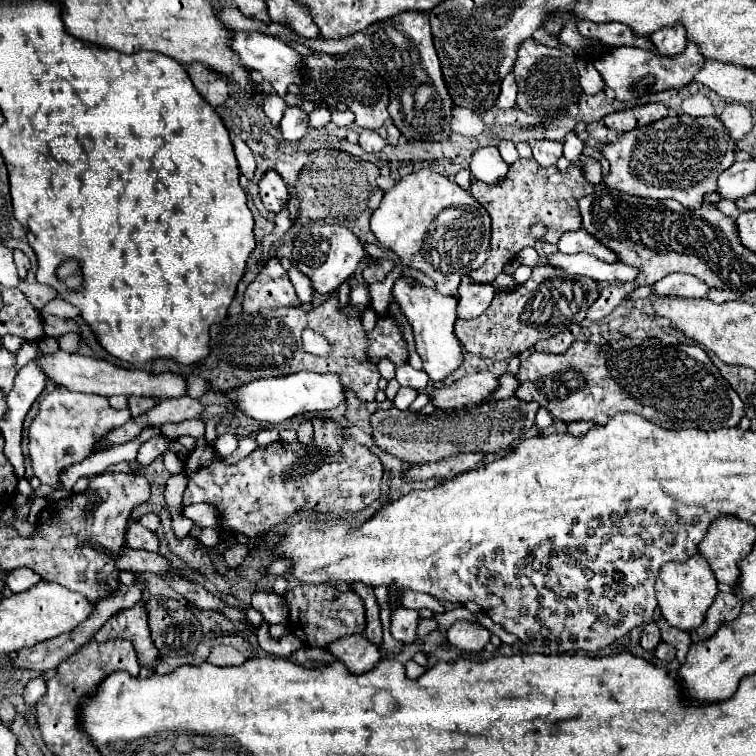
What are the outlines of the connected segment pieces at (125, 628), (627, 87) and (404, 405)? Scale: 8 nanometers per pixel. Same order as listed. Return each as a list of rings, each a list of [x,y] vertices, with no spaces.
[[[141,598],[133,608],[125,608],[121,612],[113,614],[103,624],[103,628],[97,630],[93,640],[107,642],[113,638],[127,638],[135,646],[139,662],[153,668],[155,660],[159,658],[159,650],[155,648],[151,634],[149,634],[145,602],[147,602],[147,598]]]
[[[689,42],[683,56],[675,56],[675,58],[663,58],[651,50],[633,48],[633,46],[613,48],[603,58],[595,60],[595,68],[601,74],[605,86],[609,86],[615,92],[617,100],[635,100],[635,90],[643,94],[651,94],[651,92],[663,92],[667,88],[687,86],[695,78],[695,74],[701,70],[703,62],[705,60],[703,56],[699,56],[699,48],[695,48],[695,44]]]
[[[399,388],[399,392],[397,392],[393,404],[395,404],[397,408],[401,408],[401,410],[407,410],[409,404],[417,398],[417,394],[419,394],[419,392],[413,390],[413,388]]]

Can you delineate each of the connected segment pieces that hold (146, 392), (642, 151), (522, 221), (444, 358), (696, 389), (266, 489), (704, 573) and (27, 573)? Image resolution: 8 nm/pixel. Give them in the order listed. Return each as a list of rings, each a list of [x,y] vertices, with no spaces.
[[[57,350],[55,354],[43,354],[33,358],[43,374],[53,380],[57,386],[65,386],[71,392],[89,392],[89,394],[99,394],[99,396],[145,396],[145,398],[181,398],[187,396],[187,380],[181,374],[173,372],[163,372],[163,374],[153,374],[149,370],[129,370],[115,366],[107,360],[97,360],[97,358],[87,358],[81,354],[69,354],[63,350]]]
[[[689,114],[667,116],[651,124],[651,128],[635,128],[635,132],[627,132],[627,136],[603,144],[601,148],[611,164],[605,186],[655,200],[675,198],[685,208],[699,208],[703,196],[715,192],[719,172],[729,168],[735,156],[735,142],[729,138],[719,118],[693,118]]]
[[[523,158],[509,166],[509,174],[499,184],[483,184],[479,180],[473,180],[469,192],[491,216],[491,246],[485,264],[471,272],[471,278],[479,280],[481,284],[493,282],[503,272],[505,262],[517,258],[517,254],[525,246],[533,246],[535,238],[529,234],[533,222],[547,224],[545,242],[551,244],[557,244],[561,234],[579,230],[581,216],[577,202],[591,190],[593,184],[585,180],[585,172],[581,166],[569,166],[565,172],[561,172],[557,166],[543,168],[541,164],[535,164],[535,160]]]
[[[401,276],[393,286],[393,298],[399,304],[401,312],[409,320],[413,328],[415,338],[415,352],[423,360],[423,370],[433,382],[441,382],[447,376],[451,376],[461,364],[463,364],[463,350],[461,344],[453,332],[453,322],[457,318],[455,314],[455,296],[443,296],[437,290],[431,290],[411,278]]]
[[[621,338],[619,342],[611,344],[609,352],[601,352],[601,346],[593,342],[573,342],[565,354],[533,352],[529,360],[521,362],[517,380],[519,388],[515,390],[515,398],[523,402],[537,402],[539,406],[547,408],[547,412],[555,420],[567,424],[577,420],[607,424],[617,412],[633,412],[669,430],[681,430],[681,428],[717,430],[723,426],[737,426],[743,416],[741,398],[721,376],[719,368],[711,362],[711,358],[703,348],[689,344],[669,346],[657,338],[647,338],[647,340]]]
[[[315,418],[313,428],[315,438],[309,446],[299,442],[275,442],[257,448],[237,464],[227,464],[219,458],[215,448],[205,440],[205,424],[201,420],[167,424],[161,432],[173,438],[189,434],[197,440],[195,448],[187,454],[183,468],[189,480],[183,506],[197,502],[213,504],[219,512],[219,526],[223,530],[255,540],[259,534],[269,532],[279,524],[287,524],[299,510],[315,510],[333,518],[343,518],[345,514],[361,512],[381,496],[381,460],[329,420]]]
[[[699,552],[691,556],[687,562],[665,562],[659,570],[655,590],[657,590],[657,602],[659,602],[663,618],[671,626],[679,630],[687,630],[687,632],[695,630],[703,622],[707,608],[713,604],[715,594],[719,592],[715,574]]]
[[[17,568],[17,570],[9,572],[7,586],[11,588],[11,592],[23,592],[23,590],[35,586],[39,580],[41,580],[41,576],[37,572],[33,572],[31,568]]]

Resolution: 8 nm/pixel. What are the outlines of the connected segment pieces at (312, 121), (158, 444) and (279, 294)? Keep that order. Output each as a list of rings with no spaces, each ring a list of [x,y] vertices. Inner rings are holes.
[[[321,106],[321,108],[315,108],[311,114],[309,114],[309,126],[311,128],[323,128],[331,122],[331,110]]]
[[[157,436],[157,438],[151,438],[151,440],[143,442],[139,452],[137,452],[135,462],[141,464],[141,466],[149,466],[159,454],[167,452],[167,442],[169,442],[169,438],[165,438],[165,436]]]
[[[271,258],[269,264],[247,286],[243,310],[259,312],[263,308],[283,308],[283,306],[299,306],[299,298],[293,290],[293,284],[289,282],[287,270],[281,266],[277,258]]]

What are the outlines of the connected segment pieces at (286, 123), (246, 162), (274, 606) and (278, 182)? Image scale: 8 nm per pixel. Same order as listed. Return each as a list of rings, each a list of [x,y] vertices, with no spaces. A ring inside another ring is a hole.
[[[297,106],[287,108],[279,128],[285,142],[297,142],[307,134],[307,114]]]
[[[233,138],[233,146],[235,146],[237,162],[239,162],[239,172],[247,180],[253,180],[253,174],[255,174],[255,158],[253,158],[253,152],[249,150],[249,146],[241,138]]]
[[[255,592],[253,602],[255,608],[265,616],[269,624],[285,624],[289,620],[289,606],[283,596],[275,592]]]
[[[271,170],[267,172],[261,180],[259,180],[259,194],[261,194],[261,200],[263,200],[263,206],[277,214],[279,210],[285,208],[287,200],[289,200],[289,192],[287,192],[287,186],[285,182],[281,180],[281,176]]]

